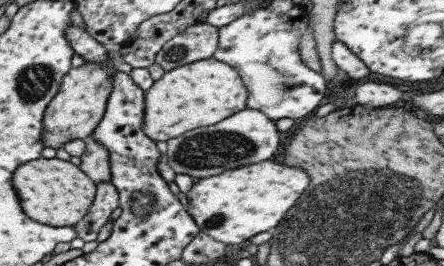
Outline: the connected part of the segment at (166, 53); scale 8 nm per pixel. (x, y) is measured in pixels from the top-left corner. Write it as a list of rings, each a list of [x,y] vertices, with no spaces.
[[[205,22],[191,25],[166,41],[154,55],[154,63],[167,71],[199,59],[209,59],[217,49],[217,28]]]

